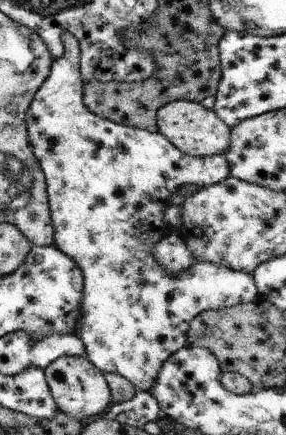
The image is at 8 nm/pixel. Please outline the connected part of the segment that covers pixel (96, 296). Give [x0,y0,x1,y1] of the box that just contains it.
[26,34,259,392]

